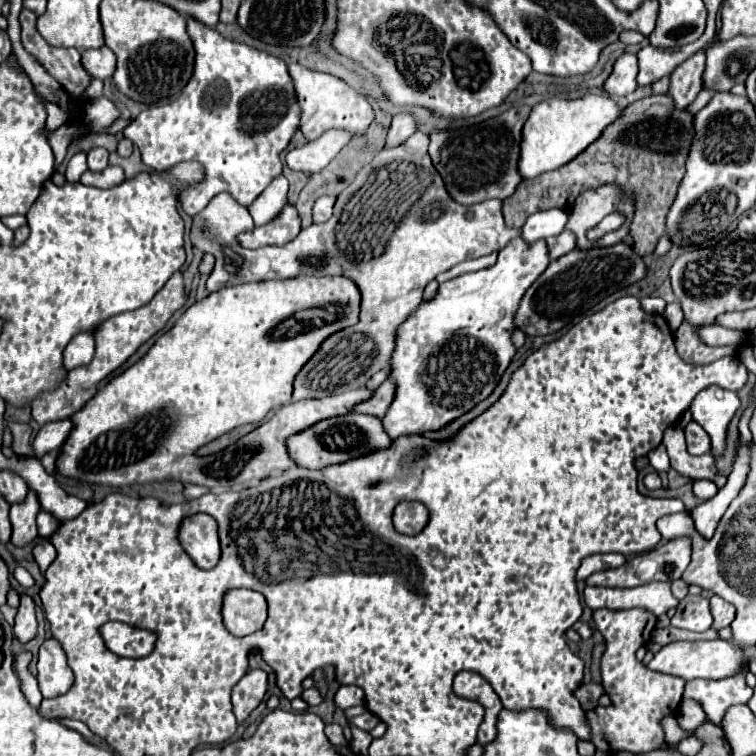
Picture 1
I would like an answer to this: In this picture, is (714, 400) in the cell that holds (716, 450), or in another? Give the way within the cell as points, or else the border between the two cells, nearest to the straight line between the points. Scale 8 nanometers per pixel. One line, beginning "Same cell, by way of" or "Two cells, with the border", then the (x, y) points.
Same cell, by way of (718, 425)

